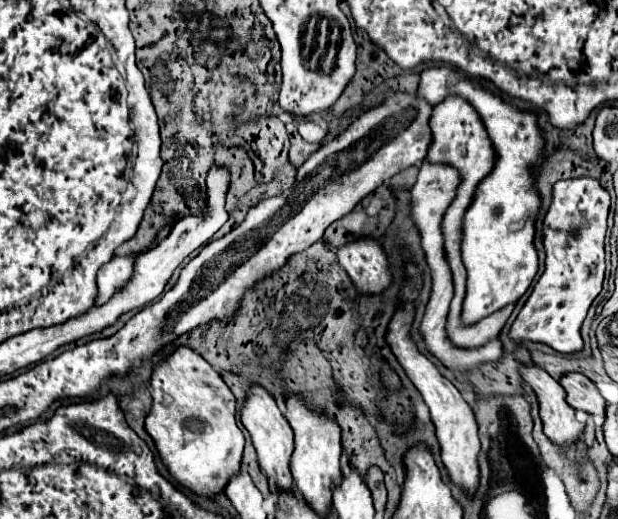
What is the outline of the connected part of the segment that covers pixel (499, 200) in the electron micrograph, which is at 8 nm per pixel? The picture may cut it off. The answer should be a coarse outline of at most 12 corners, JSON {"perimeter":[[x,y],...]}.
{"perimeter":[[450,66],[418,92],[464,96],[496,166],[464,216],[464,324],[516,302],[538,272],[538,116]]}

